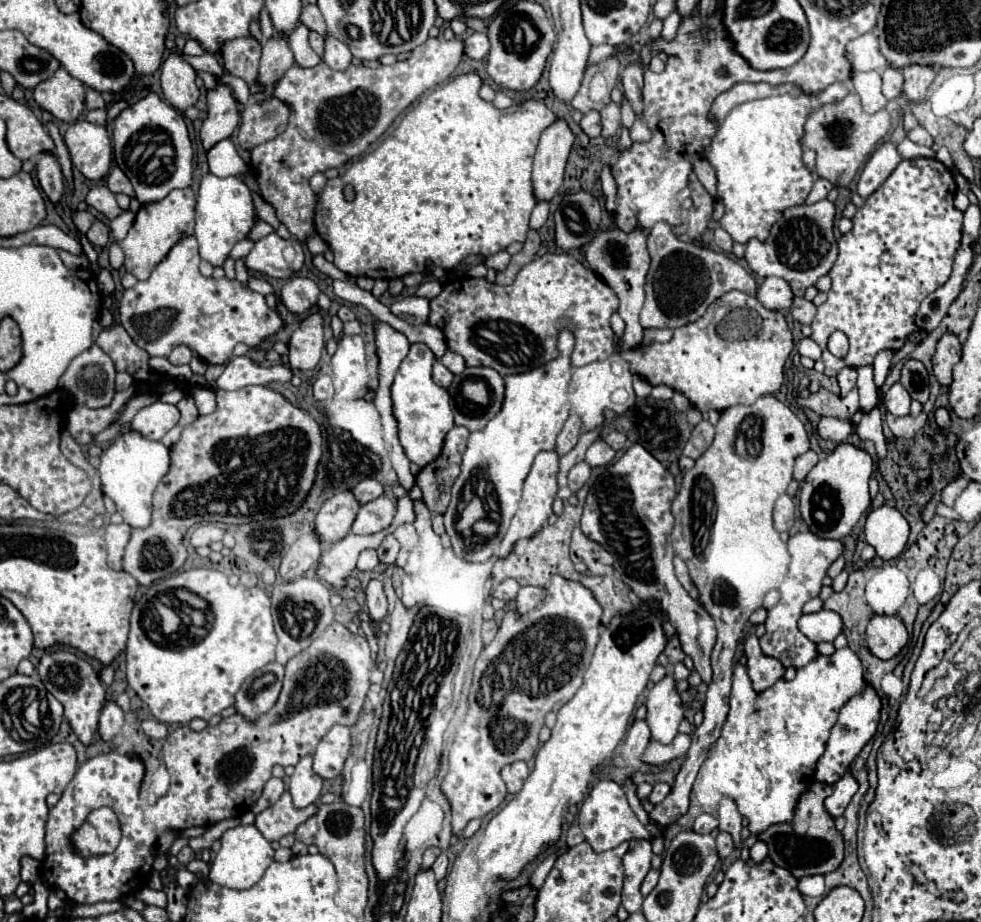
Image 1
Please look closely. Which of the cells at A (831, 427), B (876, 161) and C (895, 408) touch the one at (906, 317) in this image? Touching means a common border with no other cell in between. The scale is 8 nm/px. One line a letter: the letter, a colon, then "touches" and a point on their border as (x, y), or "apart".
A: apart
B: touches (885, 179)
C: apart

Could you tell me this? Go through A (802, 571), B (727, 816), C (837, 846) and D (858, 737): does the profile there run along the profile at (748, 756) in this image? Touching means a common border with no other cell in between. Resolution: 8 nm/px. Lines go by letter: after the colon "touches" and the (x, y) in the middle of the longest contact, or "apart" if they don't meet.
A: touches (807, 662)
B: touches (734, 804)
C: touches (793, 812)
D: touches (831, 729)

